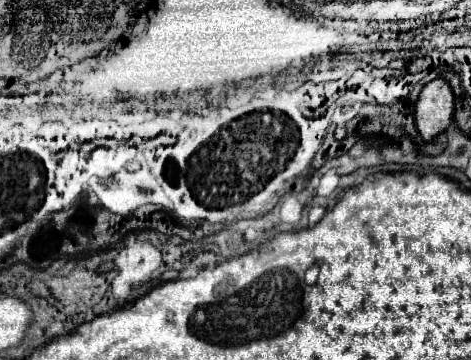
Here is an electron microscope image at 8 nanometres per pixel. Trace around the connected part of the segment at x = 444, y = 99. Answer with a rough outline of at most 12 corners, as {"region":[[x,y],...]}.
{"region":[[445,79],[421,89],[415,125],[423,141],[453,121],[455,95]]}

